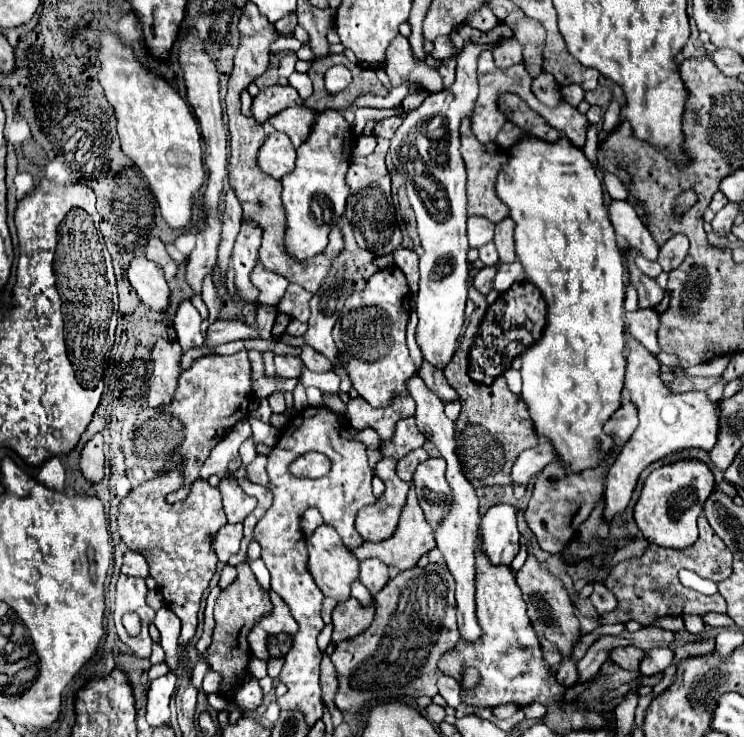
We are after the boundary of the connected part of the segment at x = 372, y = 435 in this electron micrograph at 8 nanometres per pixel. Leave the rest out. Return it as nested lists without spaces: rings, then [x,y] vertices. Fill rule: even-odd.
[[[364,428],[364,430],[360,430],[358,436],[356,436],[356,440],[362,442],[368,450],[378,450],[378,448],[380,448],[380,438],[378,438],[376,430],[372,430],[372,428]]]

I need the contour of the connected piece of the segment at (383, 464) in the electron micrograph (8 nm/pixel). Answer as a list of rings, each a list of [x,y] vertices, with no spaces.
[[[387,457],[376,464],[374,473],[384,480],[384,494],[356,514],[356,530],[366,542],[382,542],[396,528],[400,506],[404,506],[410,488],[408,482],[396,476],[396,464],[396,460]]]

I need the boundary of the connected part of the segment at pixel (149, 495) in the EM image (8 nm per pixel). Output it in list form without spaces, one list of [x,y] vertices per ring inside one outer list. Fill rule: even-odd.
[[[170,470],[134,488],[118,506],[118,534],[130,550],[146,556],[150,576],[156,580],[166,606],[182,620],[180,644],[186,644],[196,634],[200,600],[216,572],[218,556],[212,542],[216,532],[226,524],[226,516],[222,510],[220,490],[202,478],[192,482],[186,500],[168,504],[164,496],[180,486],[180,472]]]

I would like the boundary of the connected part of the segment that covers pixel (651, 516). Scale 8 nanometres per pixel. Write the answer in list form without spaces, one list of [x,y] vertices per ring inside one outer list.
[[[684,460],[662,466],[646,478],[642,494],[634,506],[634,520],[650,544],[686,550],[698,538],[696,520],[710,492],[714,492],[714,476],[706,464],[698,460]]]

